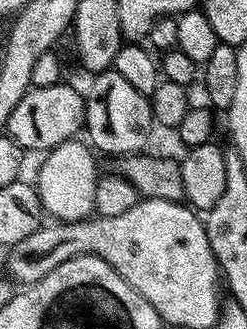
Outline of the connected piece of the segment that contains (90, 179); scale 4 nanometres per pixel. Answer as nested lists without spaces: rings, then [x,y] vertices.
[[[74,140],[59,144],[44,155],[45,163],[35,177],[37,195],[41,198],[41,208],[50,219],[57,222],[79,222],[94,213],[95,184],[99,177],[94,151],[84,141]]]

